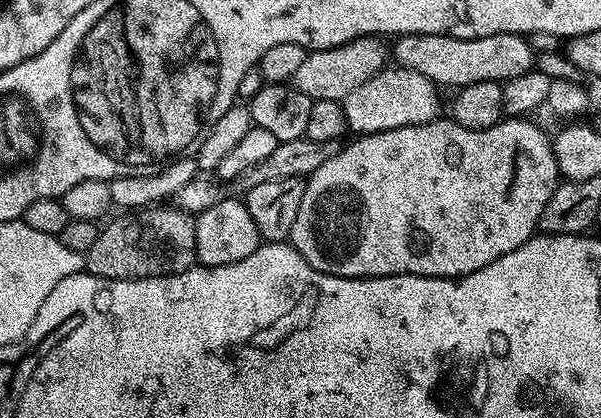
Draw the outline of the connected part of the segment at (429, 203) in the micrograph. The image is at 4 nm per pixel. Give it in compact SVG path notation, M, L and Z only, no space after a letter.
M437 117L432 123L379 131L373 135L353 138L353 143L345 142L336 156L307 177L302 205L298 205L298 217L294 217L292 226L292 246L314 269L343 279L377 279L383 275L428 275L432 279L458 279L461 275L469 275L490 265L490 261L498 261L498 257L506 257L506 253L518 249L537 234L542 209L546 209L546 201L550 201L554 189L562 179L552 152L552 139L544 136L528 121L524 117L508 117L495 123L490 129L471 131L452 122L451 118Z

